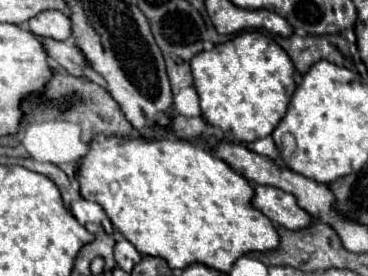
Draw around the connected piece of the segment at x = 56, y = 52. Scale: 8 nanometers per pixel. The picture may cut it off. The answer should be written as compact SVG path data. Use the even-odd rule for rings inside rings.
M41 39L45 53L57 63L61 65L65 71L69 71L75 77L83 75L81 65L89 67L83 53L71 43L71 41L55 41L55 39Z

